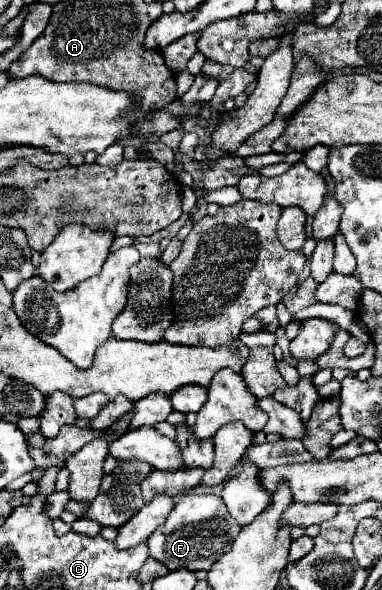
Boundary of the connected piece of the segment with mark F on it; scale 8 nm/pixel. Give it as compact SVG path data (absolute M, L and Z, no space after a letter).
M187 493L179 497L175 509L169 513L167 521L159 525L153 535L147 539L151 547L151 557L167 565L167 569L203 569L207 571L235 541L241 525L231 517L227 505L217 495L195 495Z

